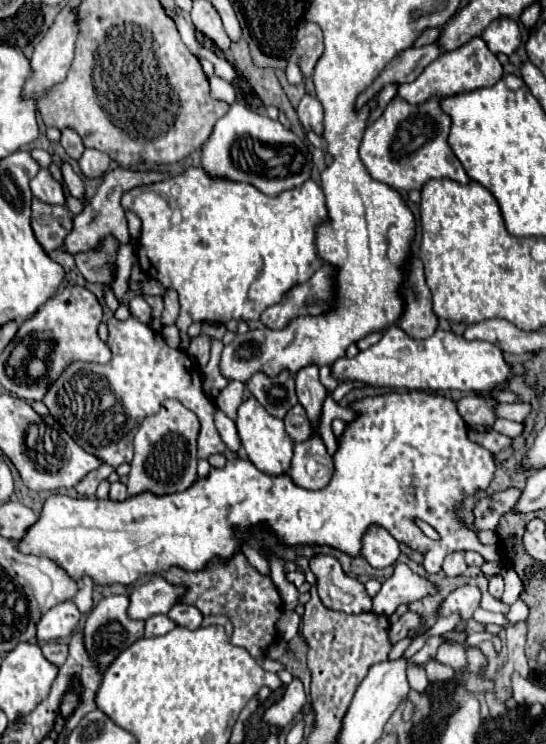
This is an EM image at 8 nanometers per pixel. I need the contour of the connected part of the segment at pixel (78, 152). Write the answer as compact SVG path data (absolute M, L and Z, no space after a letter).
M70 128L62 130L62 140L60 140L60 144L62 144L62 148L66 150L66 154L68 154L70 158L74 158L74 160L78 160L78 158L82 156L82 152L84 152L84 144L82 144L80 136L78 136L76 132L72 132Z

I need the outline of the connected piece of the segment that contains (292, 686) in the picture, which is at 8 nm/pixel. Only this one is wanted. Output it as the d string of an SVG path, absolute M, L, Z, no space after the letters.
M294 678L288 686L286 692L282 696L282 702L272 704L266 712L264 712L264 722L272 724L276 728L286 728L290 726L298 714L304 710L306 704L306 694L304 694L304 686L298 678Z

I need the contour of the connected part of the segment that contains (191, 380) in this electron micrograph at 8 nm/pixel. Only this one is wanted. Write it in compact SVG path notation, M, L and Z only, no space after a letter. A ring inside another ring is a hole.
M110 320L108 330L108 346L112 350L112 360L108 364L70 364L44 396L44 404L48 406L50 414L76 440L76 444L100 458L102 462L118 468L120 464L132 460L132 440L138 432L140 422L146 416L156 414L166 398L174 398L182 402L186 408L190 408L200 420L198 456L202 460L208 460L208 456L212 454L224 454L226 446L220 440L220 434L214 426L216 404L212 404L202 390L202 376L196 362L184 350L170 348L158 332L154 332L142 322ZM80 376L100 378L108 394L106 398L104 394L100 396L102 404L94 400L92 404L84 404L84 414L80 414L80 404L68 404L68 386Z

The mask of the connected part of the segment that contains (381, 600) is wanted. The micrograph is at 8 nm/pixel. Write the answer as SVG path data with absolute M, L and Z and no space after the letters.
M396 564L394 574L382 584L380 592L372 598L372 610L374 612L386 612L388 616L400 606L410 604L426 594L434 594L436 586L414 574L406 564Z

